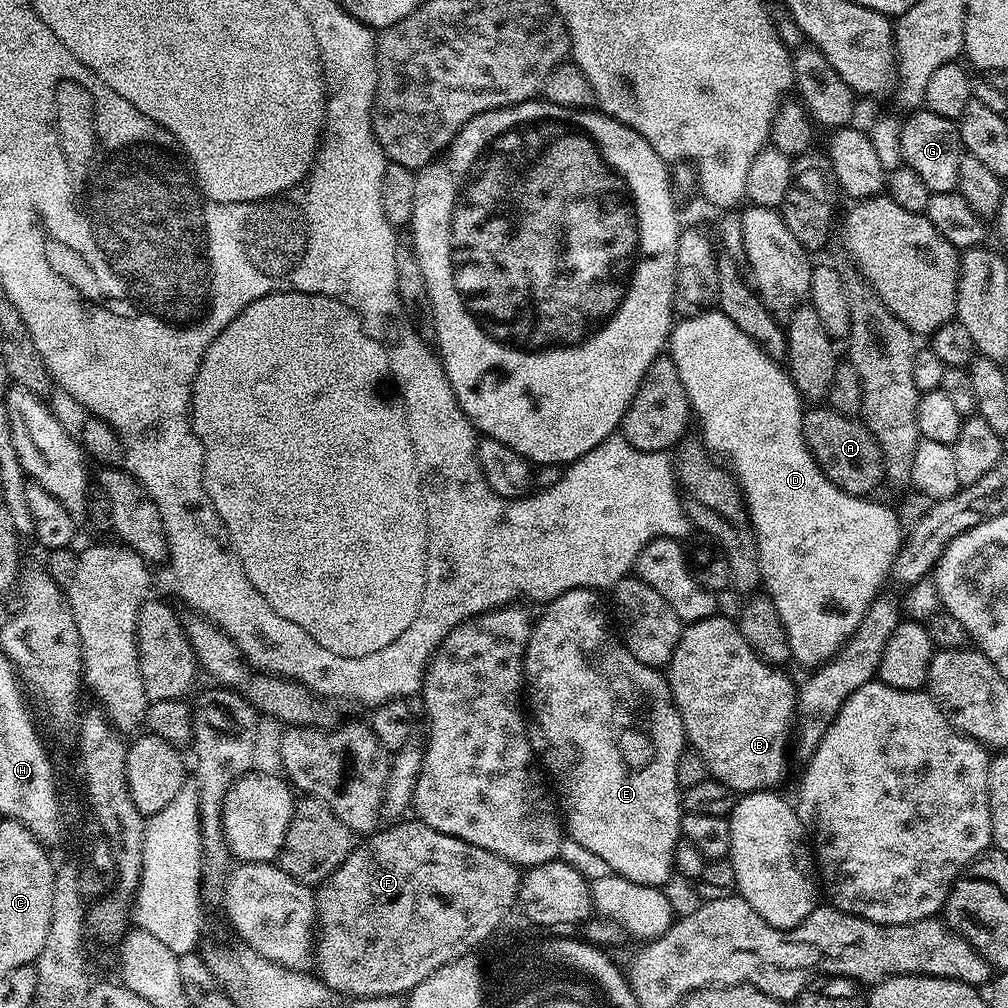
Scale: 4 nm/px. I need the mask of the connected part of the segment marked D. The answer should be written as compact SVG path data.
M704 310L681 320L684 321L681 324L679 321L670 333L670 355L674 366L678 366L678 378L682 378L682 386L686 386L691 415L695 423L696 420L700 423L699 439L713 457L725 456L728 459L727 471L735 480L737 488L740 489L740 495L744 498L744 507L748 509L748 520L752 524L752 533L756 536L763 591L774 602L774 606L778 606L778 618L782 618L782 626L786 626L786 638L790 642L792 660L808 668L807 670L815 670L826 663L840 646L848 641L849 636L854 634L854 630L858 630L858 622L862 622L866 610L870 610L877 596L881 595L883 588L880 587L883 586L884 579L886 581L889 579L892 563L895 562L900 552L900 545L906 539L905 529L903 527L900 529L900 520L896 517L894 509L887 508L884 504L875 504L875 499L872 498L846 494L841 488L834 486L834 482L830 482L826 474L822 474L802 434L805 401L800 391L794 386L791 376L777 361L770 359L750 337L742 334L742 330L738 330L738 326L734 326L734 322L730 322L730 318L726 318L719 310Z

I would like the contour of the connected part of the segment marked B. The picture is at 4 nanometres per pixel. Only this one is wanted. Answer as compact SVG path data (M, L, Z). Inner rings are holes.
M723 614L702 618L698 622L687 625L680 633L680 641L674 650L671 662L666 665L666 679L672 691L672 700L682 718L684 734L691 751L698 753L702 758L702 762L706 762L708 775L711 779L726 782L726 786L730 786L738 794L775 789L780 786L776 784L782 783L784 775L788 772L788 752L790 756L790 741L794 736L794 725L796 723L796 693L798 688L795 683L792 685L791 678L784 671L783 667L767 664L750 646L750 642L746 642L746 638L742 638L739 623L733 617L731 620L730 617L723 616Z

